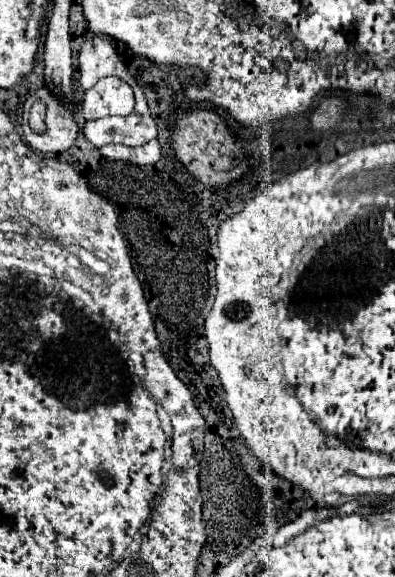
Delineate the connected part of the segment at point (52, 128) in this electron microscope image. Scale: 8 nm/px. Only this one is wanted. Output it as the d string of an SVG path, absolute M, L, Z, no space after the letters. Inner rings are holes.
M46 87L31 90L23 105L22 130L28 145L34 151L40 153L64 153L74 145L78 125L74 121L74 113L70 113L64 103L60 105L60 99L52 95ZM42 101L46 105L46 131L44 133L34 133L30 129L29 114L32 105Z

